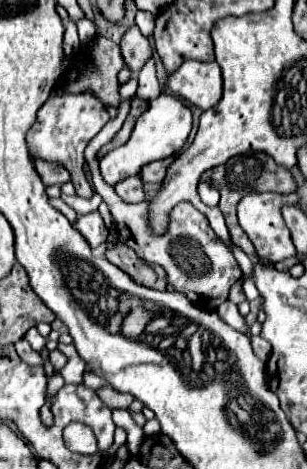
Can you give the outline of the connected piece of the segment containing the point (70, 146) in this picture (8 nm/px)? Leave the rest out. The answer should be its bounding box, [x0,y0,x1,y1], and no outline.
[26,93,110,199]

